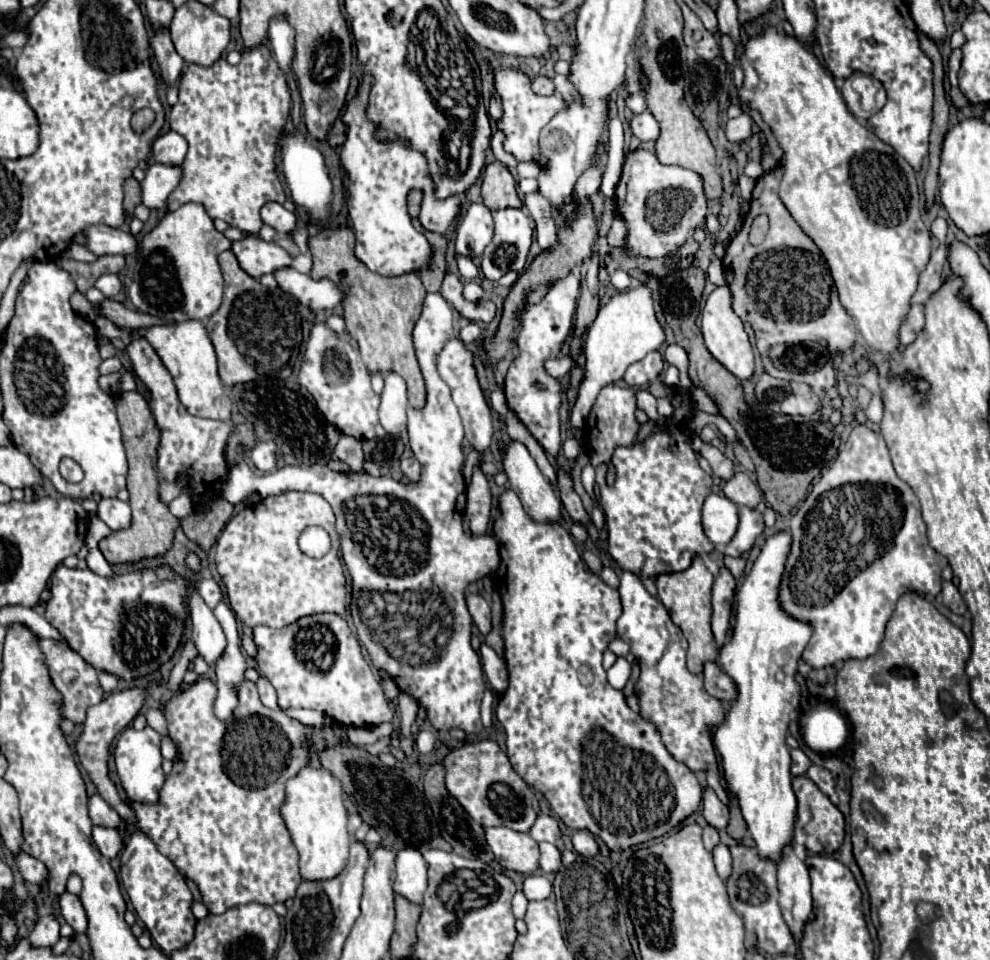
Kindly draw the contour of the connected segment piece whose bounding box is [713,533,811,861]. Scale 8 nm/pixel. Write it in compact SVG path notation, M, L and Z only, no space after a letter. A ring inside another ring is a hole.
M775 533L769 537L737 591L735 633L731 641L723 645L719 665L735 681L739 695L713 735L727 787L739 799L759 855L773 861L779 861L783 845L789 845L793 839L797 799L791 789L791 757L785 735L789 717L799 707L799 685L795 681L797 665L811 639L811 625L787 617L777 601L789 547L789 533Z

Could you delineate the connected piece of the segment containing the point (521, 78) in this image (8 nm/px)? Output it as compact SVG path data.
M505 65L495 67L493 69L493 87L495 87L497 97L503 103L503 115L497 121L497 129L505 133L505 143L503 143L505 151L511 153L517 161L533 161L541 167L547 165L547 159L539 149L539 133L553 119L555 113L559 113L567 107L567 103L559 95L549 95L549 97L535 95L531 89L529 77L515 67L505 67Z

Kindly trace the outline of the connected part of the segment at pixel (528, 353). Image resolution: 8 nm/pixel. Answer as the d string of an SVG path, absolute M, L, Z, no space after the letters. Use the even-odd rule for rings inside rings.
M571 271L567 277L557 279L543 299L535 305L525 305L517 315L519 333L515 339L517 357L507 369L505 375L505 397L507 407L517 415L517 419L529 429L529 433L539 441L539 445L553 457L557 457L561 449L561 431L559 431L559 407L561 407L561 381L551 377L545 371L545 361L555 359L571 335L573 315L577 309L579 297L579 271ZM535 381L539 383L535 387Z

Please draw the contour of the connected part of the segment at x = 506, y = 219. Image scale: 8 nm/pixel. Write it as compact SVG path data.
M499 209L493 213L495 237L483 253L483 273L497 281L507 271L521 273L531 247L531 223L521 209Z

